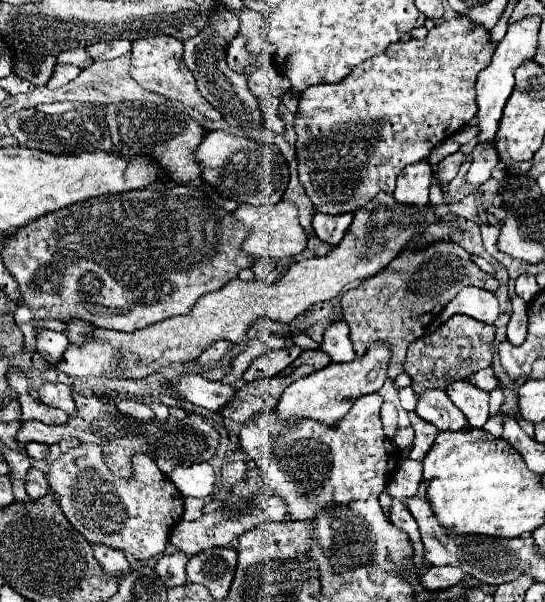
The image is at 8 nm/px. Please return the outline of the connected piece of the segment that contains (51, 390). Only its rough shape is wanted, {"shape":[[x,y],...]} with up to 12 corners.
{"shape":[[47,382],[41,386],[39,400],[47,406],[75,414],[67,384]]}

